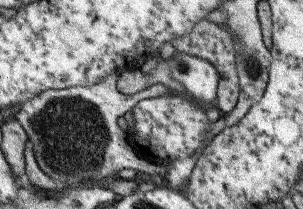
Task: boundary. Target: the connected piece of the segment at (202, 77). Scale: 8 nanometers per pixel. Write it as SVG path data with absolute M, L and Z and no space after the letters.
M177 51L172 60L168 60L171 74L187 89L186 97L202 106L217 99L220 84L220 71L212 62Z

